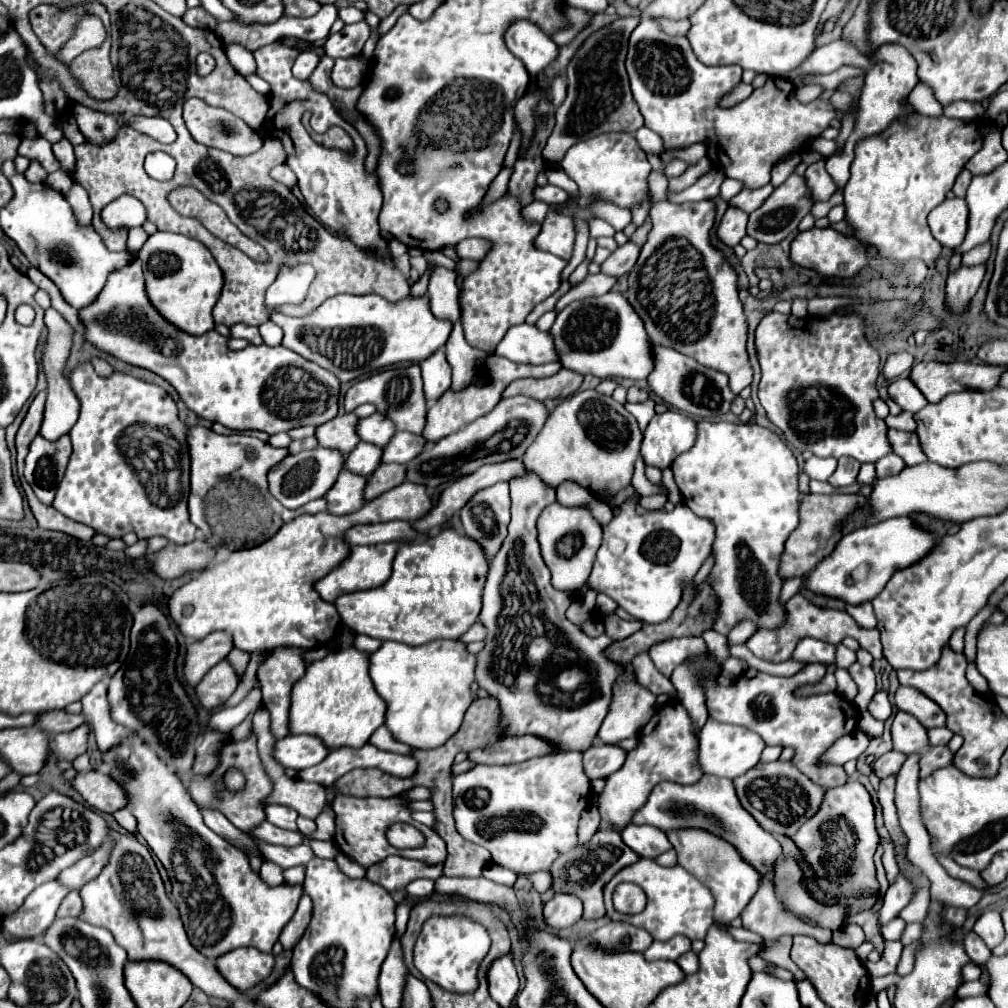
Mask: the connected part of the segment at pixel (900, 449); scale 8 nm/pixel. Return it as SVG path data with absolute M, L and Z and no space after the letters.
M888 429L888 443L892 453L900 455L904 459L906 465L916 465L920 461L924 461L926 457L920 453L920 443L916 433L906 433L906 431L896 431L896 429Z

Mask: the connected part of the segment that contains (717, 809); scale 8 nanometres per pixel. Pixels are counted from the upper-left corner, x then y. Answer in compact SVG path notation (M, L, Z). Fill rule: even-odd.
M704 775L698 783L694 785L680 785L680 783L658 783L644 807L640 807L634 817L634 825L652 825L658 827L660 831L678 831L678 829L704 829L712 835L722 837L734 849L740 853L740 857L752 865L758 873L760 879L766 875L772 879L774 877L774 865L778 863L782 855L782 847L776 841L776 837L760 827L760 823L742 807L734 781L730 779L720 779L714 775Z

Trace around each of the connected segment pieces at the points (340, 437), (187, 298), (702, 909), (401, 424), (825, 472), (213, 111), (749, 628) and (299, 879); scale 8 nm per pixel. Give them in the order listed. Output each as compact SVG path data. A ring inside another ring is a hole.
M344 413L320 425L316 431L318 445L328 447L328 449L338 449L340 453L348 455L360 443L360 437L356 433L358 421L360 419L354 413Z
M158 231L144 243L138 259L144 261L148 297L168 321L192 335L202 335L214 329L212 309L220 297L224 277L216 259L200 241L186 235Z
M638 859L636 863L624 867L612 881L604 887L604 903L606 903L606 913L612 921L626 921L630 925L646 929L656 941L668 941L676 935L686 935L690 941L694 939L704 939L708 927L714 923L712 911L714 911L714 897L708 891L706 885L702 885L696 877L692 877L684 867L674 865L674 867L662 867L654 859ZM620 883L636 883L642 887L642 891L648 897L648 905L640 915L620 915L612 907L612 893L614 887Z
M396 365L390 369L384 369L368 379L362 379L354 383L346 395L344 395L344 409L356 409L362 403L374 403L380 413L384 413L388 419L396 423L398 431L410 431L410 433L422 433L426 425L426 399L422 391L422 377L420 377L420 365Z
M810 457L808 461L804 461L804 471L810 475L810 479L826 481L836 471L836 459Z
M186 99L186 103L184 103L184 123L186 123L190 135L194 137L194 141L198 141L206 147L222 149L222 151L236 155L236 157L246 157L250 153L256 153L263 145L263 140L257 132L250 129L244 121L240 121L240 117L232 115L226 109L206 105L200 99Z
M742 621L728 633L728 645L742 645L752 637L752 633L756 633L756 625L752 625L750 621Z
M298 865L298 867L286 869L284 871L286 883L304 883L304 871L306 871L306 865Z

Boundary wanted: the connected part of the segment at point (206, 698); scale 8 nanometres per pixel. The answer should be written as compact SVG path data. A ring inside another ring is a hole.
M226 659L204 675L204 681L200 681L200 685L196 687L196 695L202 707L206 709L222 707L230 699L230 695L236 691L238 683L240 683L240 677L234 671L232 663Z

